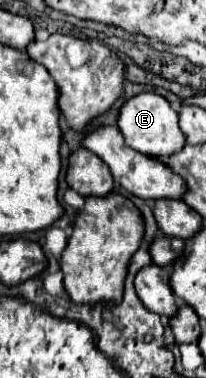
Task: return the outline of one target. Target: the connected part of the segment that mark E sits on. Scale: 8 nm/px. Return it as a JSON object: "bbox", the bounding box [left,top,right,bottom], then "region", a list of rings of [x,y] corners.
{"bbox":[118,92,186,162],"region":[[[154,92],[138,94],[124,102],[118,116],[118,128],[124,134],[124,140],[130,148],[138,150],[140,154],[154,156],[162,162],[168,160],[174,152],[180,152],[186,146],[186,136],[178,126],[178,112],[170,106],[170,102]]]}

